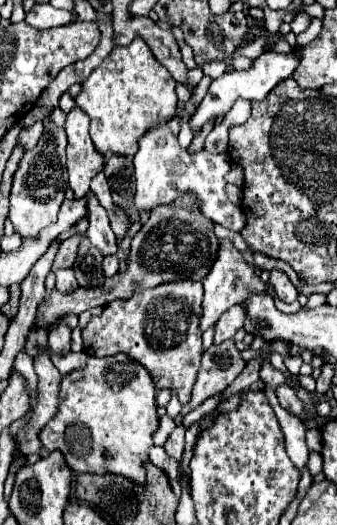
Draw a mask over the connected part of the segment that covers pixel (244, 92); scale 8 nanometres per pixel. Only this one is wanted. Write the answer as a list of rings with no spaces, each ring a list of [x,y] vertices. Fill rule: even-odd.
[[[313,18],[311,24],[309,24],[309,28],[297,36],[297,48],[295,48],[293,52],[289,52],[289,54],[263,52],[263,54],[255,60],[255,64],[253,64],[249,70],[229,70],[229,72],[225,72],[223,76],[219,76],[217,80],[213,80],[211,86],[209,86],[207,96],[205,96],[203,102],[197,106],[195,114],[189,118],[189,128],[191,128],[191,132],[197,134],[197,132],[201,132],[201,128],[203,128],[209,120],[217,120],[219,116],[225,116],[225,114],[231,110],[231,106],[235,104],[237,98],[243,98],[243,100],[249,100],[249,102],[265,100],[267,94],[269,94],[281,80],[289,78],[289,76],[293,74],[293,70],[297,68],[295,56],[299,54],[299,48],[305,46],[305,44],[309,44],[313,38],[317,38],[319,32],[321,32],[321,20],[319,20],[319,18]]]

